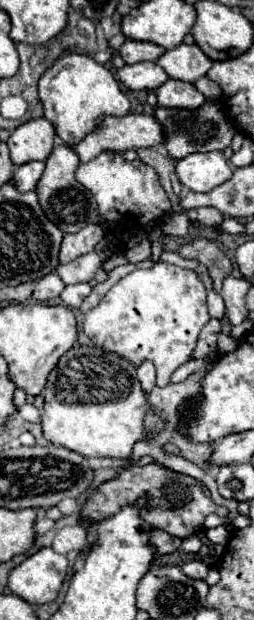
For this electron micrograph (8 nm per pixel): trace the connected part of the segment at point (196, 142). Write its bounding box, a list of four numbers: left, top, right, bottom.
[154,102,236,160]

